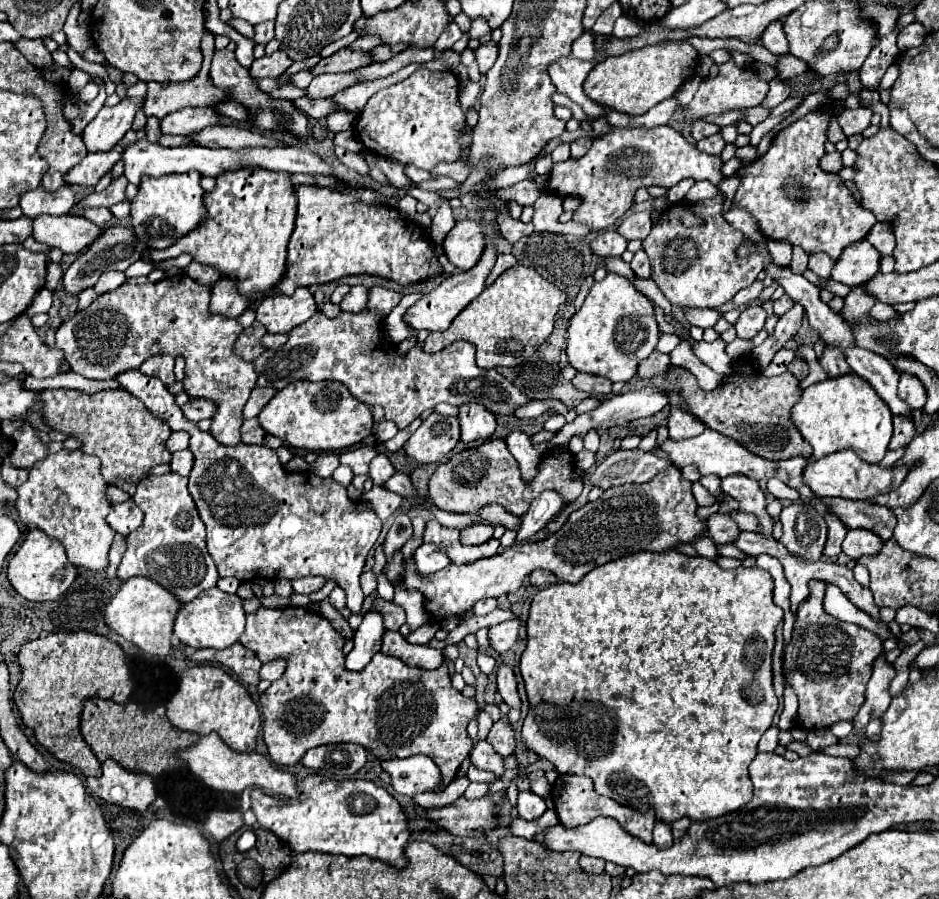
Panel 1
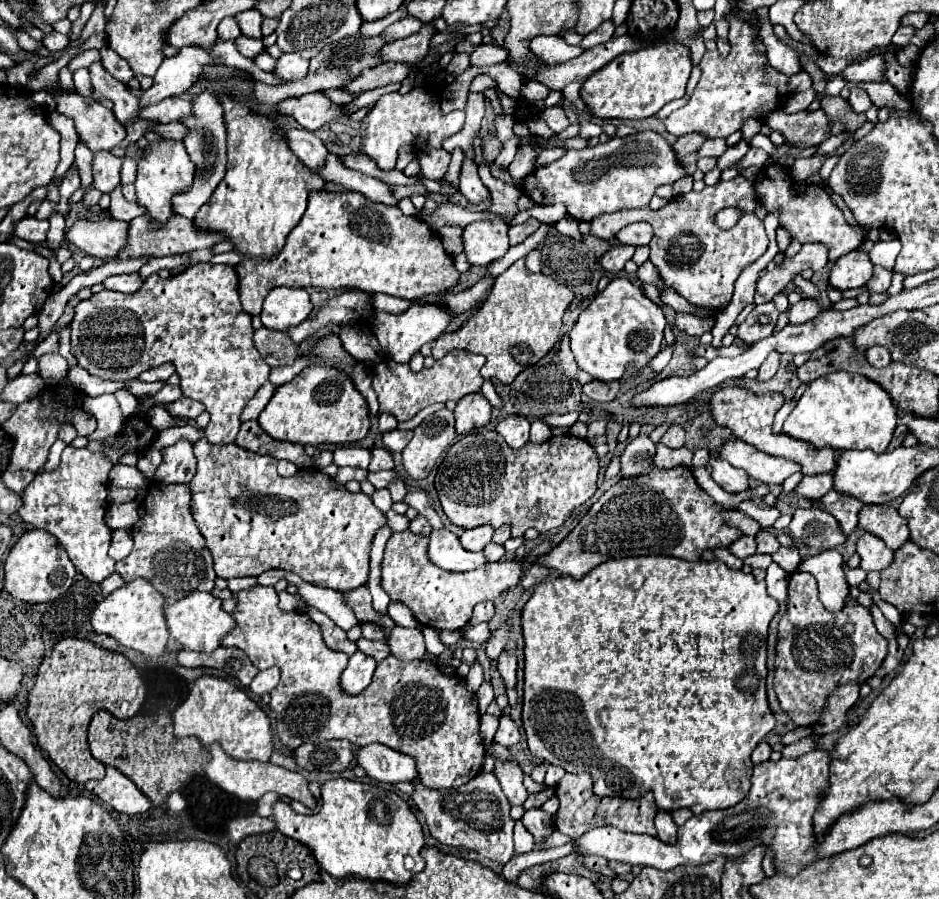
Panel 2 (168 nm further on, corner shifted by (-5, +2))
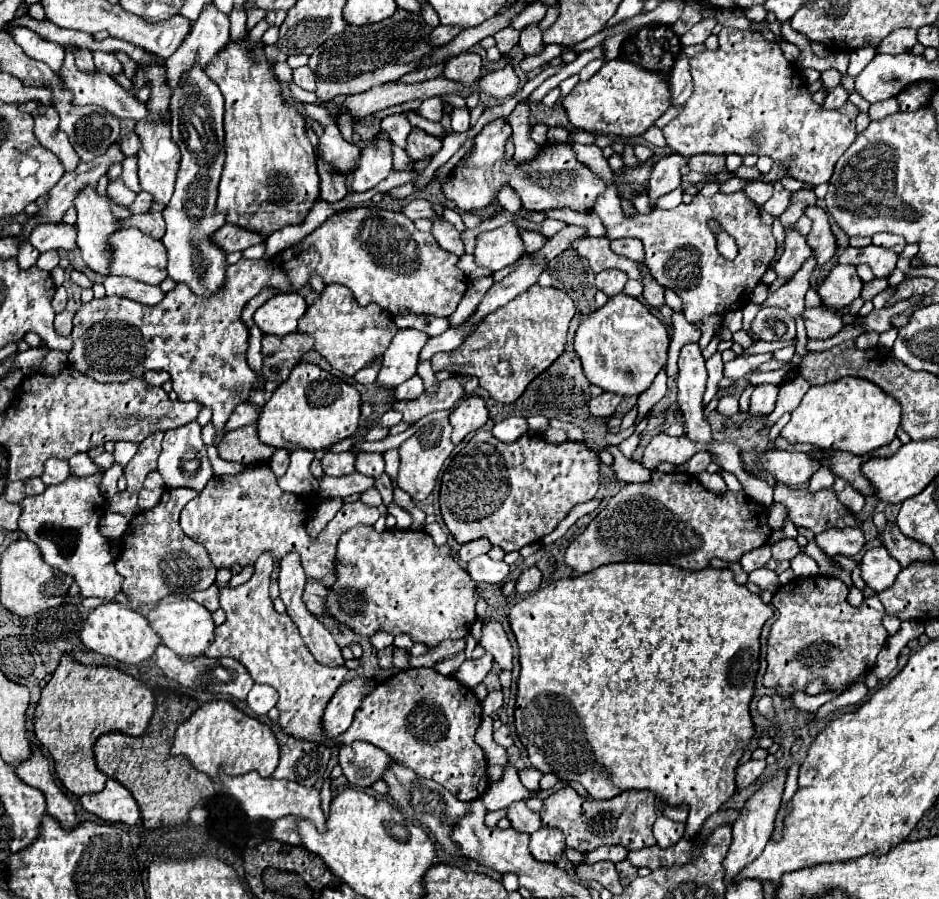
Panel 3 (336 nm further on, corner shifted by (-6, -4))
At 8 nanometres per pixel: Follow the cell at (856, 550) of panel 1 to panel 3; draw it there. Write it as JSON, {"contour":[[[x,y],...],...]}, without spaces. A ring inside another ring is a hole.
{"contour":[[[883,546],[865,552],[861,562],[861,578],[875,594],[887,590],[895,582],[899,572],[901,564],[893,556],[889,556],[889,552]]]}

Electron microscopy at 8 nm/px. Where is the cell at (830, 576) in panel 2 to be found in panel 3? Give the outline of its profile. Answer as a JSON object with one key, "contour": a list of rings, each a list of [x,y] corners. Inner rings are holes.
{"contour":[[[797,554],[797,556],[791,560],[791,570],[795,572],[797,578],[809,578],[809,576],[819,574],[819,566],[817,566],[815,560],[809,558],[807,554]]]}

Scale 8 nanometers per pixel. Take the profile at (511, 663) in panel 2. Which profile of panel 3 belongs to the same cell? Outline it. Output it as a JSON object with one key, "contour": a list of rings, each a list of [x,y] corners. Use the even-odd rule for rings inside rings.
{"contour":[[[487,620],[483,622],[483,632],[481,632],[481,640],[479,644],[493,654],[495,662],[501,666],[501,670],[511,670],[511,660],[513,660],[513,648],[507,640],[507,634],[503,630],[503,626],[495,620]]]}

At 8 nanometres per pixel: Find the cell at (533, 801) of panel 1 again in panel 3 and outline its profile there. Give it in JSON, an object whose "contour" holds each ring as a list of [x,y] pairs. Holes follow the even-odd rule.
{"contour":[[[541,828],[531,836],[529,842],[529,850],[533,854],[533,858],[537,858],[539,862],[547,862],[547,864],[557,864],[565,852],[565,838],[563,832],[559,830],[551,830],[551,828]]]}

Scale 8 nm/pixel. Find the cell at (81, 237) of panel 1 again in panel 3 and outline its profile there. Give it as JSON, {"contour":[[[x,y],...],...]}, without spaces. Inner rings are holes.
{"contour":[[[123,228],[111,236],[109,270],[115,276],[161,284],[167,278],[167,248],[137,228]]]}

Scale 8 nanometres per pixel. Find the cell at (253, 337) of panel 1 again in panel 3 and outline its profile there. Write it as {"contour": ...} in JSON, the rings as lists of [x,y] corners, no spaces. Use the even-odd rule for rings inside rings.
{"contour":[[[291,332],[283,338],[263,336],[263,376],[267,380],[283,382],[301,356],[313,348],[315,340],[309,334]]]}

